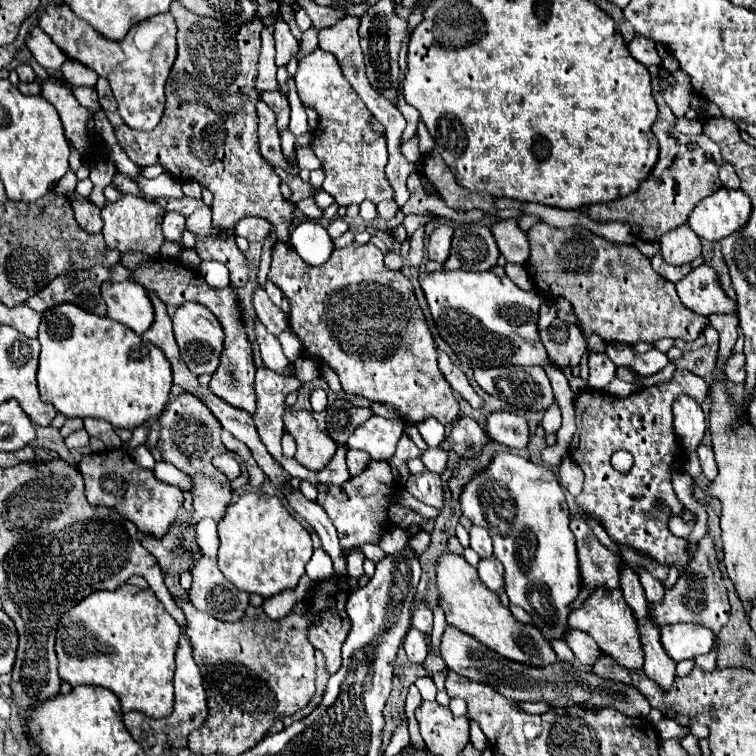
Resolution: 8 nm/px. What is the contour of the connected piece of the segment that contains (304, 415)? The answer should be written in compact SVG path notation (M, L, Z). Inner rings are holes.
M286 408L284 426L298 444L294 458L308 470L322 470L334 456L336 442L318 430L316 420L308 412L292 412Z

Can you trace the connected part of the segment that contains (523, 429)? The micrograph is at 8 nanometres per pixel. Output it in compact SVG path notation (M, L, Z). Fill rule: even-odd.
M492 412L486 418L488 436L510 448L526 448L528 444L528 426L526 420L510 412Z

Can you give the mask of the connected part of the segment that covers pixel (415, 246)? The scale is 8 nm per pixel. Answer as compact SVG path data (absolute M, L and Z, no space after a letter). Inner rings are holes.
M420 227L410 236L410 252L406 256L406 264L418 266L424 258L424 228Z

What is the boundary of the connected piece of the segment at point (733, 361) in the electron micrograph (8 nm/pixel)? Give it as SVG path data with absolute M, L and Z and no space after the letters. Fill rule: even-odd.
M732 354L726 362L726 376L730 382L744 382L744 354Z

